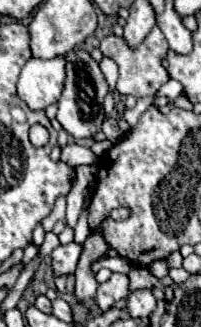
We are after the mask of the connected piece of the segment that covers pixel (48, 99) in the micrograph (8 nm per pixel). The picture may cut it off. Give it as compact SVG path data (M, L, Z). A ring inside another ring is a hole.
M29 59L19 75L17 95L29 109L41 111L59 101L65 81L65 59Z

